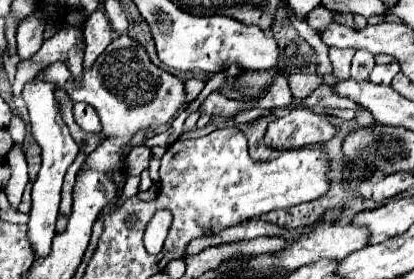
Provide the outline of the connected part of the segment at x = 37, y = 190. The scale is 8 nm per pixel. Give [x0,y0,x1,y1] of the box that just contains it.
[23,79,79,259]

